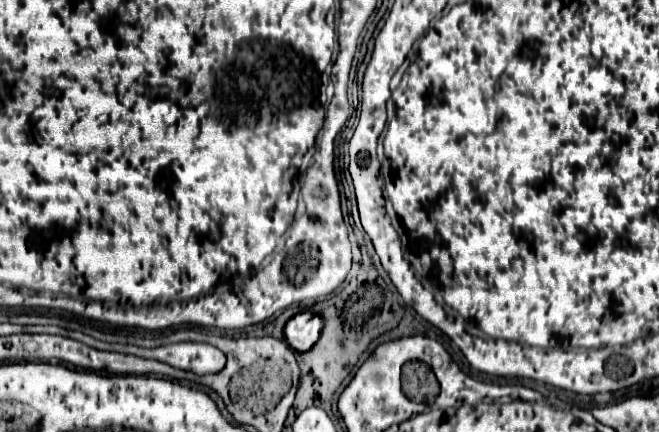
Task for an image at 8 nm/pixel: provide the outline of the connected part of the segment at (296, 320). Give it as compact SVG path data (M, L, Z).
M310 312L296 314L284 326L286 342L296 352L310 350L316 344L320 332L322 332L322 318L318 314L310 314Z

